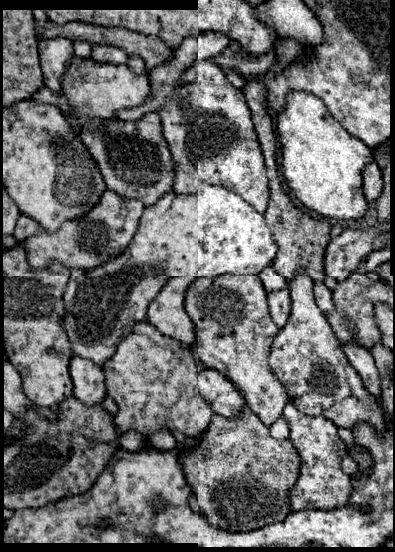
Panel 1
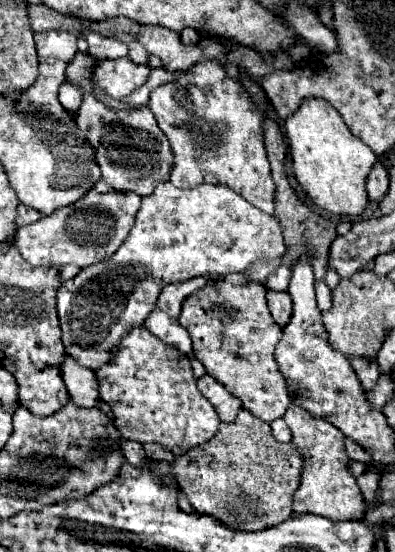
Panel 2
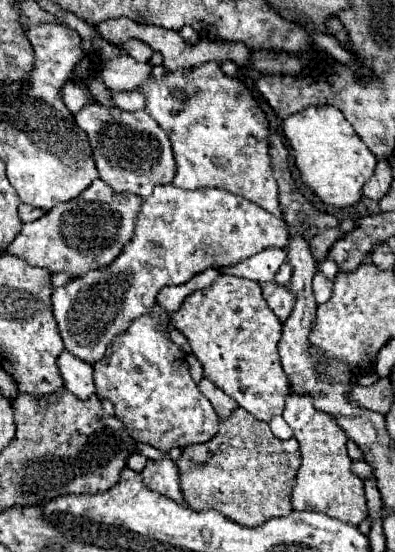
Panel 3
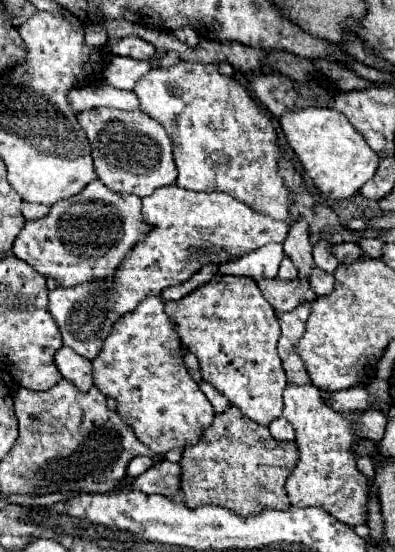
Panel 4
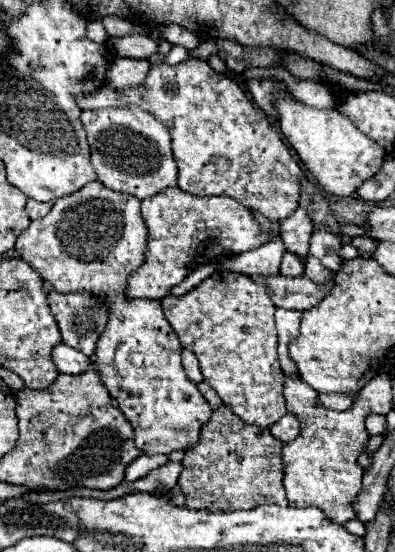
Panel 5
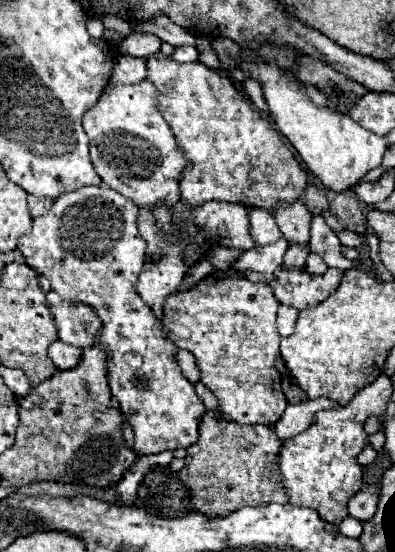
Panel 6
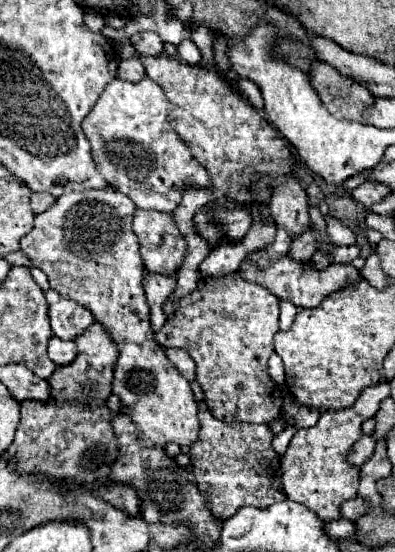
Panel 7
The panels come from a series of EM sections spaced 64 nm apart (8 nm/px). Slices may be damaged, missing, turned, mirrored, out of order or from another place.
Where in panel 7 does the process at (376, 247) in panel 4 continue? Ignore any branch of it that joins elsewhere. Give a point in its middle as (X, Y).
(337, 234)

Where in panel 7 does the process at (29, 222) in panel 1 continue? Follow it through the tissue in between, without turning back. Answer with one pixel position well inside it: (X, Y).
(41, 203)

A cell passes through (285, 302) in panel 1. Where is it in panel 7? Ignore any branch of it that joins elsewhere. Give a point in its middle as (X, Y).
(298, 282)

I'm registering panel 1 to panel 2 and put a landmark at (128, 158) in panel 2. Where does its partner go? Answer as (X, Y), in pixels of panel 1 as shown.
(130, 167)

